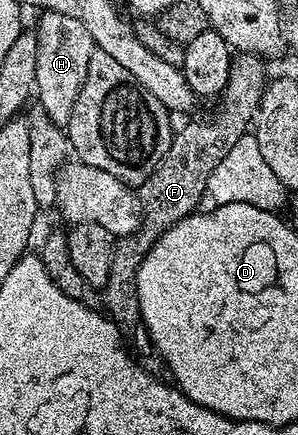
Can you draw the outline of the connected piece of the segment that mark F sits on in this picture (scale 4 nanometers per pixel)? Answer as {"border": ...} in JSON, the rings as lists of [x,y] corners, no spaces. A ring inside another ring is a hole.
{"border":[[[237,53],[233,57],[228,83],[222,91],[224,111],[217,118],[204,118],[201,122],[188,122],[181,130],[179,127],[173,133],[170,152],[166,152],[166,156],[158,164],[158,168],[138,187],[138,197],[142,203],[142,217],[139,228],[132,234],[123,235],[114,248],[114,260],[110,269],[109,279],[106,280],[106,284],[102,289],[103,309],[106,311],[107,317],[111,318],[120,327],[120,333],[126,339],[135,361],[139,362],[140,366],[150,376],[154,376],[162,382],[171,383],[173,376],[168,371],[168,365],[165,364],[164,359],[160,357],[160,353],[156,350],[152,337],[148,335],[147,326],[144,325],[144,317],[138,304],[138,280],[136,279],[138,268],[142,264],[144,257],[150,252],[150,248],[160,239],[161,234],[168,231],[176,222],[181,222],[183,218],[189,218],[189,216],[201,209],[200,201],[205,201],[206,195],[209,193],[208,182],[211,180],[211,173],[214,172],[214,168],[217,168],[218,164],[229,155],[230,148],[237,144],[239,138],[249,133],[256,117],[256,111],[260,108],[260,98],[264,95],[264,87],[266,85],[264,66],[266,66],[265,59],[258,54]]]}

